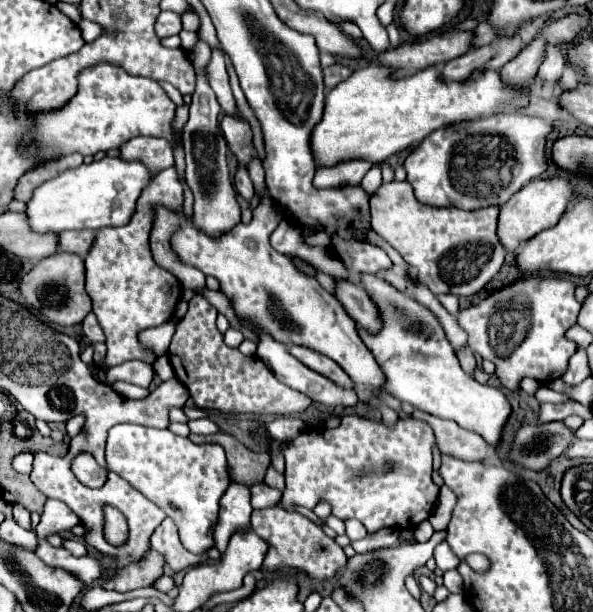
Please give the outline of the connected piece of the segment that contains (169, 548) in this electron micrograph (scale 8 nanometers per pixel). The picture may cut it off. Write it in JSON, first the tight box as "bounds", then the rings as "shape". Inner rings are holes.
{"bounds":[150,518,208,572],"shape":[[[166,518],[150,536],[150,544],[152,548],[162,554],[164,564],[172,570],[172,572],[180,572],[180,570],[188,570],[194,568],[198,564],[204,564],[208,560],[208,556],[204,554],[192,554],[188,552],[178,538],[178,530],[176,524]]]}

